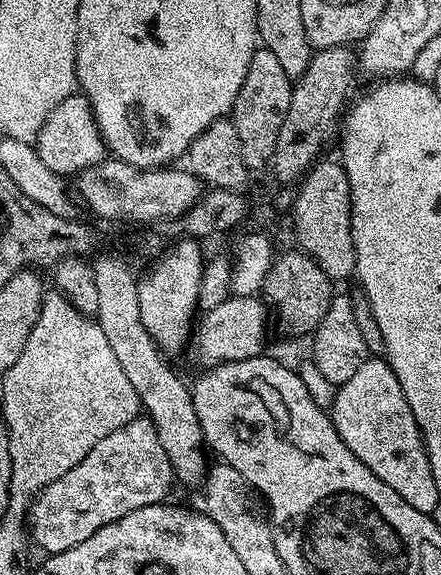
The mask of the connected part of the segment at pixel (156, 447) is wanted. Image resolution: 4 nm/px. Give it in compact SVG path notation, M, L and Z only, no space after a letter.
M147 415L135 417L130 423L110 431L106 439L94 443L82 459L62 479L54 479L42 492L36 494L26 514L26 529L30 541L45 554L70 551L94 531L138 511L142 507L159 505L174 486L172 464L158 437L158 431Z

